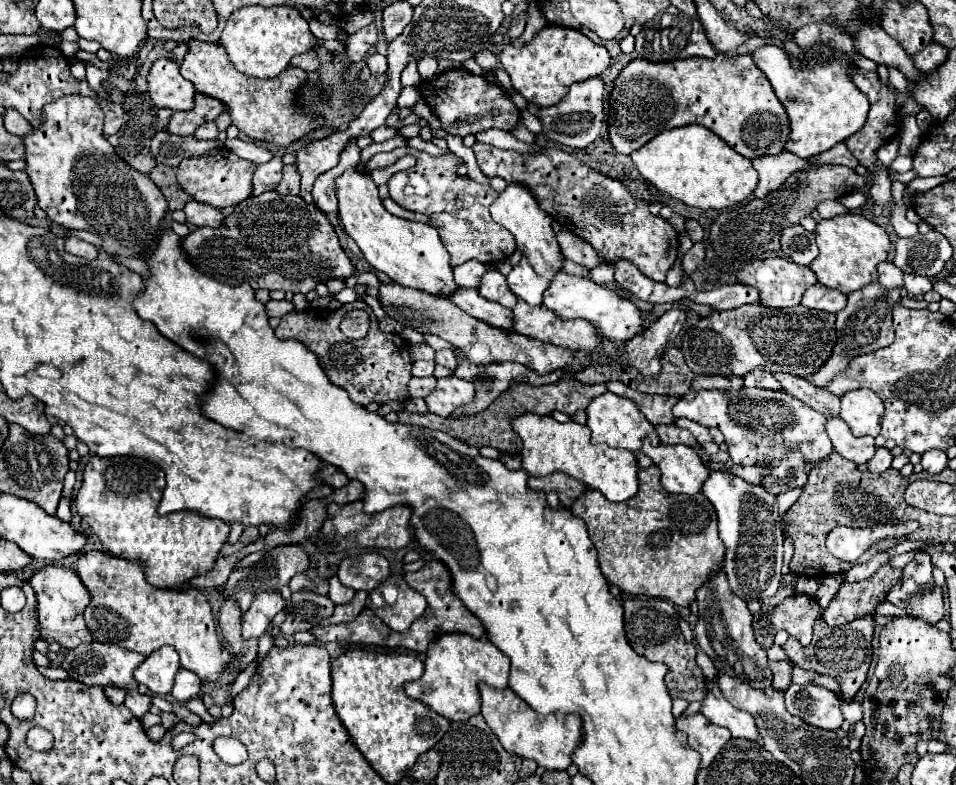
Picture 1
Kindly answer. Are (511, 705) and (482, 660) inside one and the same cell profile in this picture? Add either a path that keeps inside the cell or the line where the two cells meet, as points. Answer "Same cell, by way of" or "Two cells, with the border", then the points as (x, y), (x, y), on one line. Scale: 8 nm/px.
Two cells, with the border (481, 714), (481, 695), (480, 690), (478, 689), (478, 685), (481, 682), (484, 682), (498, 689), (505, 689), (508, 686)

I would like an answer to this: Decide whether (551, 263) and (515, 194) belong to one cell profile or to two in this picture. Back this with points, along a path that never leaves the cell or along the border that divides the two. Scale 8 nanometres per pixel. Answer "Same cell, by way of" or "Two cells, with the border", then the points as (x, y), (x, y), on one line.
Same cell, by way of (539, 243)

